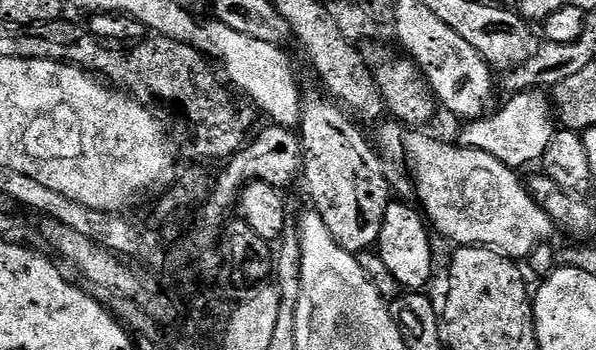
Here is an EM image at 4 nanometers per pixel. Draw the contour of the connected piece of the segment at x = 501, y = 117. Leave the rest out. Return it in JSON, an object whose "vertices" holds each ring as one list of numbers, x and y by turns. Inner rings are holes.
{"vertices":[[540,90,519,91,511,95,511,99,502,108,500,106,490,115,467,121,462,126,458,138,459,145,463,148,484,150,515,170,533,161,534,163,539,161,556,131,556,118,551,99,543,94,545,93]]}

